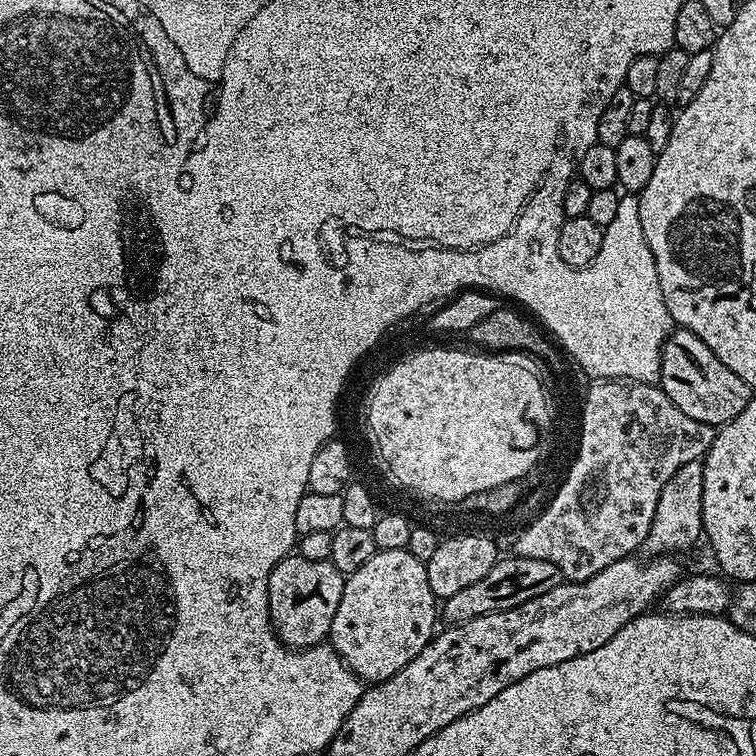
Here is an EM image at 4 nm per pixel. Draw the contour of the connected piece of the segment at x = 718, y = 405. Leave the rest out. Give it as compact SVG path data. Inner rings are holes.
M681 328L670 332L663 346L658 384L684 414L715 428L736 418L752 399L749 385L718 362L717 355L697 335Z

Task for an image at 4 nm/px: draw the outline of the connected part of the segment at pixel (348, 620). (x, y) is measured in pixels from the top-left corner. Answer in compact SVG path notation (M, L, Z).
M407 548L378 550L370 562L347 573L330 643L361 681L389 680L432 640L437 631L436 616L438 620L438 598L430 590L426 564Z

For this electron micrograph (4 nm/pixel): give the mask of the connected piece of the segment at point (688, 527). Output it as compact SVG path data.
M700 460L686 462L674 470L670 482L662 486L662 494L658 498L658 506L654 509L654 522L650 522L650 530L642 545L645 557L680 554L701 539L704 523L702 522L702 478L704 466Z

